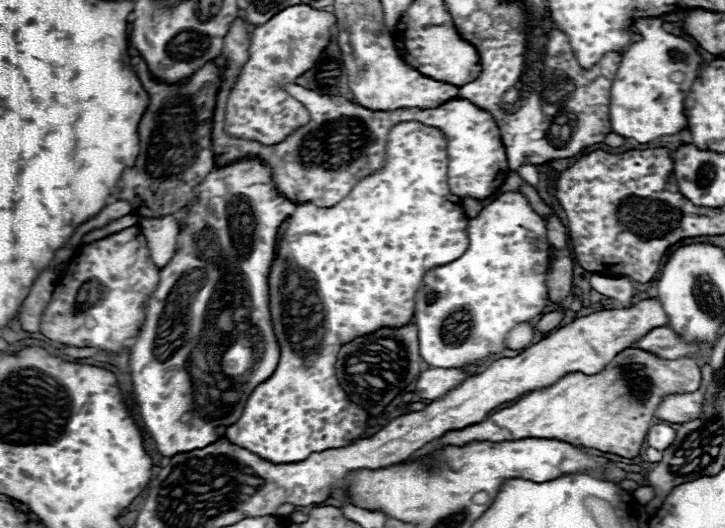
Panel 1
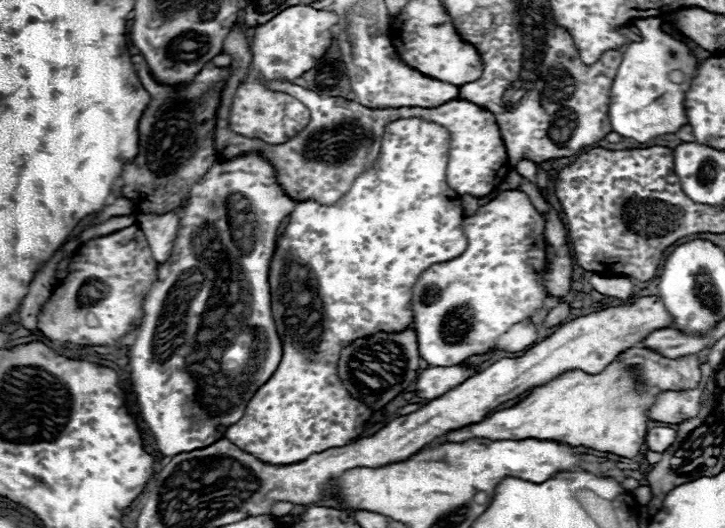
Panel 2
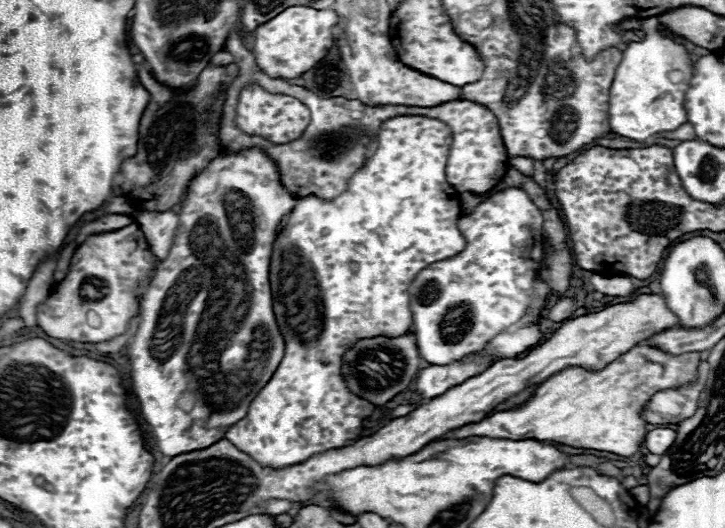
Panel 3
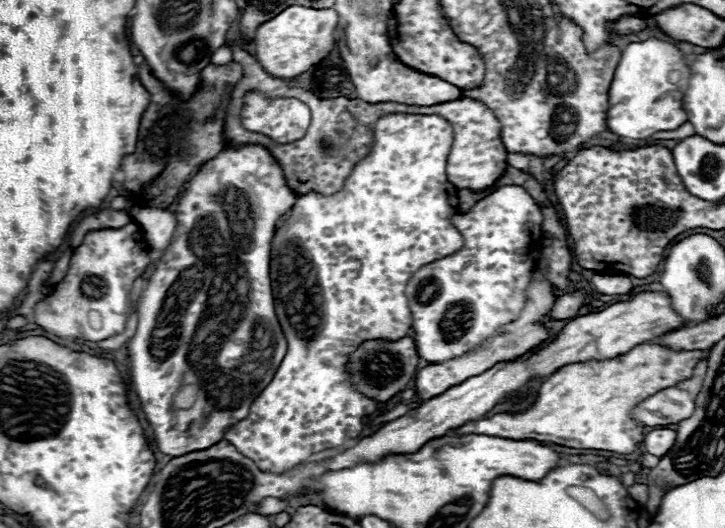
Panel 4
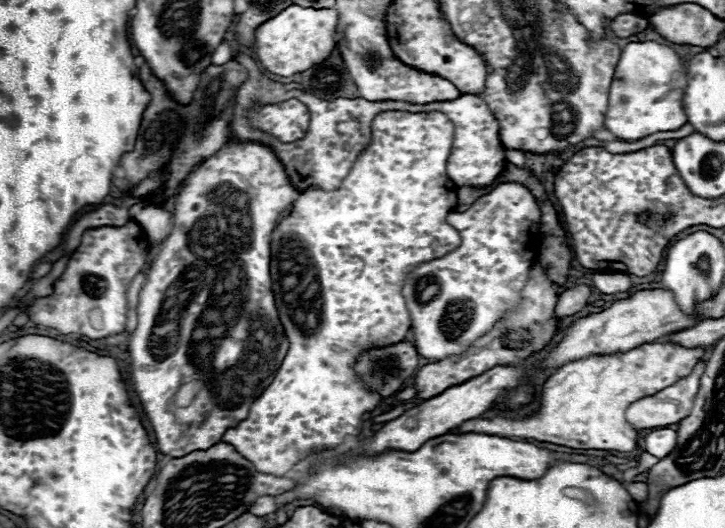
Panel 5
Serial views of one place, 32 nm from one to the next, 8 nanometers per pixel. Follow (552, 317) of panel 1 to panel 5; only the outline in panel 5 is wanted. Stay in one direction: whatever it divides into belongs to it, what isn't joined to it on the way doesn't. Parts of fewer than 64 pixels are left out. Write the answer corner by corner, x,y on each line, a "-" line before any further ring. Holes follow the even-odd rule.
576,286
570,290
564,290
558,298
558,304
554,308
556,318
566,318
566,316
574,316
578,310
582,310
590,298
592,290
588,286

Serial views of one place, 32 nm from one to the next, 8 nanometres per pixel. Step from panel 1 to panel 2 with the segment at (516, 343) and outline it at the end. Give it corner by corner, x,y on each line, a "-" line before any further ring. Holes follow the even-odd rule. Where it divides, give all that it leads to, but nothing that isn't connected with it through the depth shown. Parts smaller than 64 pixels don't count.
524,320
520,324
514,324
502,338
500,338
500,350
506,352
522,352
530,348
536,342
536,326
530,324
530,320

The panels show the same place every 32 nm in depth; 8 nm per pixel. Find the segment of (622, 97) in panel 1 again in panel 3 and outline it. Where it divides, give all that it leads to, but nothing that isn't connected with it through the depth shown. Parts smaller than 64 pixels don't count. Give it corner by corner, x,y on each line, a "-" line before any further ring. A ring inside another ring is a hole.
644,18
640,28
644,30
642,42
630,42
622,52
622,62
616,68
616,76
610,88
610,110
608,120
612,132
632,138
636,142
644,142
650,136
662,132
674,132
682,124
686,124
686,110
684,110
684,94
690,86
692,66
686,48
672,38
660,34
658,18
-
672,72
680,72
682,80
672,80

